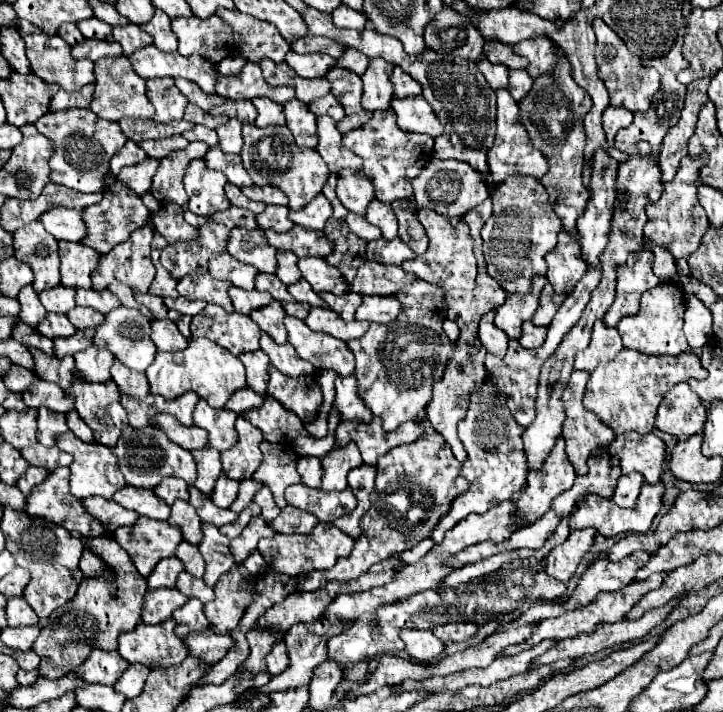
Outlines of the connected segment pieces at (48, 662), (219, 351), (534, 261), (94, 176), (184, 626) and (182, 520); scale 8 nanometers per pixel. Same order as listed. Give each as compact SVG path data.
M94 539L92 547L96 547L96 551L100 551L100 555L104 555L116 571L120 571L120 583L116 583L116 587L108 587L108 583L100 583L100 579L84 579L76 591L76 597L44 621L32 651L42 659L38 671L46 679L60 679L76 671L88 659L92 649L114 651L118 647L118 635L134 631L140 623L144 595L148 589L146 579L136 571L132 559L128 559L128 553L114 539Z
M206 337L192 339L184 351L158 353L154 363L146 369L146 377L152 395L162 395L164 399L176 399L188 391L194 391L214 409L222 409L234 391L246 387L244 365L240 363L240 359Z
M510 175L502 183L494 187L494 213L482 227L482 239L484 239L484 259L488 275L496 277L496 281L508 291L508 293L528 293L532 275L546 275L546 259L544 255L550 253L556 247L556 237L562 231L560 219L556 219L556 213L552 211L552 205L548 203L548 193L544 191L542 183L536 177L522 177L522 175Z
M72 109L72 111L46 113L34 125L42 135L54 141L54 155L50 159L52 183L62 183L82 193L104 189L102 179L108 173L110 157L126 143L126 137L116 121L100 119L90 109Z
M188 599L186 605L174 611L174 621L176 621L176 635L184 639L188 633L200 633L208 627L208 619L202 613L202 603L198 599Z
M176 501L172 505L172 515L168 519L170 525L176 525L182 529L182 535L188 543L198 545L202 541L202 527L200 517L196 515L194 507L188 501Z

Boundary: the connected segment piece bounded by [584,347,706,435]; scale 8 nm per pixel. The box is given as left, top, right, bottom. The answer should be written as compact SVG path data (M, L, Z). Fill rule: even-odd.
M622 349L616 359L608 363L600 363L588 379L584 391L584 407L594 411L604 425L608 425L614 433L636 431L650 433L654 429L656 409L668 389L672 389L680 381L688 379L706 379L706 369L700 363L696 353L680 353L680 355L644 355L640 351Z

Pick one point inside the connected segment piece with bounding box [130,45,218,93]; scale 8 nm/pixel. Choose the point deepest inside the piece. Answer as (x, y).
(150, 63)

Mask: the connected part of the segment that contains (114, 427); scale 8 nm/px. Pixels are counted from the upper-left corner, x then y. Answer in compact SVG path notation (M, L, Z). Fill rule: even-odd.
M74 371L74 399L76 399L76 411L86 421L86 425L94 431L94 437L102 445L116 445L116 439L120 437L120 431L128 425L128 413L120 405L120 393L116 391L116 383L80 383L76 371Z

